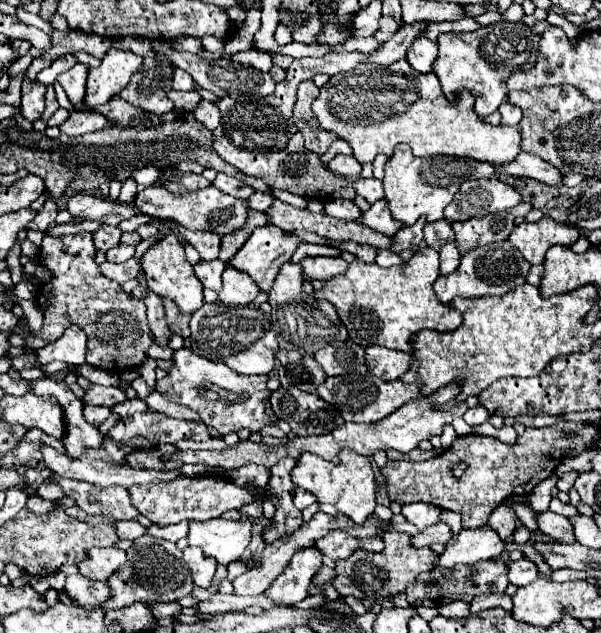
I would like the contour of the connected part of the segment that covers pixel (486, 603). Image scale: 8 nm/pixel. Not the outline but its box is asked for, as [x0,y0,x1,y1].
[471,594,511,614]

